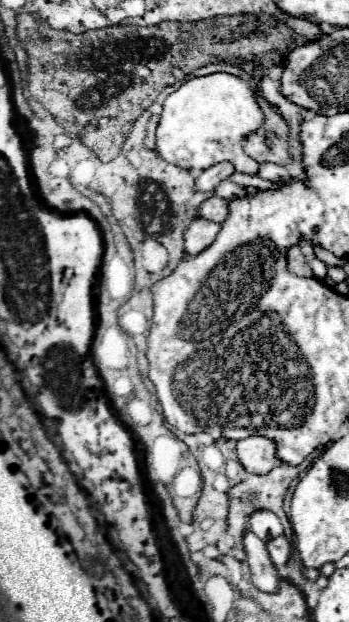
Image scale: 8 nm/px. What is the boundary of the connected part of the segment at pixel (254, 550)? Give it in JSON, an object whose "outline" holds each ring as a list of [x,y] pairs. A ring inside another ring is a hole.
{"outline":[[[247,529],[243,533],[243,545],[245,545],[253,585],[259,591],[275,593],[279,589],[279,573],[275,571],[275,565],[265,549],[265,543],[251,529]]]}

